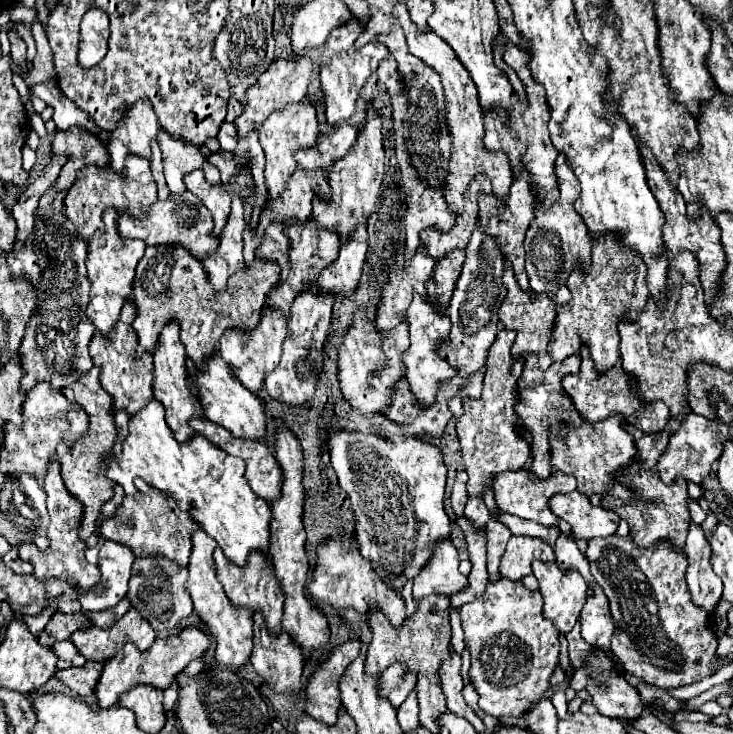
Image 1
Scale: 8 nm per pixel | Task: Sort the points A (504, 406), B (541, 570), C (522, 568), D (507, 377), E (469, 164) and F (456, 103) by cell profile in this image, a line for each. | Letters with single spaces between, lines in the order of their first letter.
A D
B
C
E F

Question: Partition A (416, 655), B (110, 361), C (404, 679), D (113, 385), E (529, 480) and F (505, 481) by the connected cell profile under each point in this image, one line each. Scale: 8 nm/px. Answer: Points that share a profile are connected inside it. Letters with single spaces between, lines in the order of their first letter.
A
B D
C
E F

